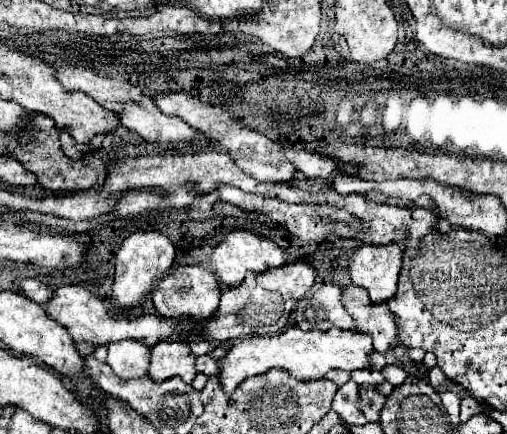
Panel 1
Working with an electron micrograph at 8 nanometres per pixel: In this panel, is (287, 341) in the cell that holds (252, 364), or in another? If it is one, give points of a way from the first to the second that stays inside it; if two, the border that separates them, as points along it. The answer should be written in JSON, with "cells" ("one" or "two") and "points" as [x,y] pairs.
{"cells":"one","points":[[255,365]]}

